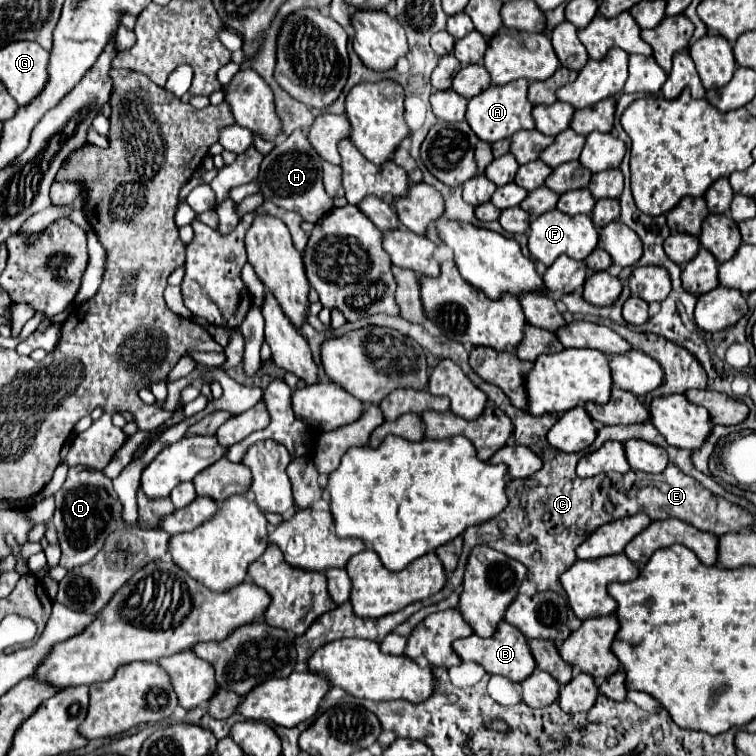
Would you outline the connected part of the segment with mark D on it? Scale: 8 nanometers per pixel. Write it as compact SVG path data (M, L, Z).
M71 467L63 489L55 495L55 527L59 533L61 545L61 563L67 569L83 565L91 561L97 551L103 547L107 535L115 531L117 523L121 521L121 501L113 489L113 481L103 471L93 471L89 467Z

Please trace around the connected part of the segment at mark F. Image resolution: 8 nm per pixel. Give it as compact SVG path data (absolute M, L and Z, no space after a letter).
M559 209L547 211L531 221L531 233L529 233L529 251L535 261L541 261L545 267L549 267L559 255L567 255L571 259L583 261L595 247L597 247L597 229L589 215L577 215L569 217L561 213Z

